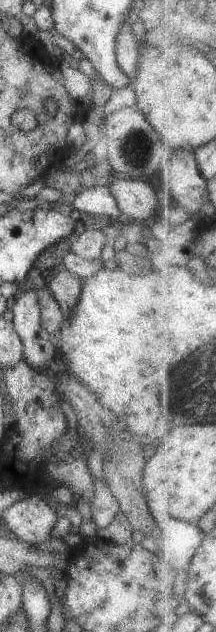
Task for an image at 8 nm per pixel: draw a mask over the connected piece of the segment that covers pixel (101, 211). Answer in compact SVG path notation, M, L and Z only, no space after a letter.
M95 185L76 193L76 196L72 198L71 204L77 212L109 216L112 219L117 219L121 215L116 198L114 198L114 195L106 185Z

